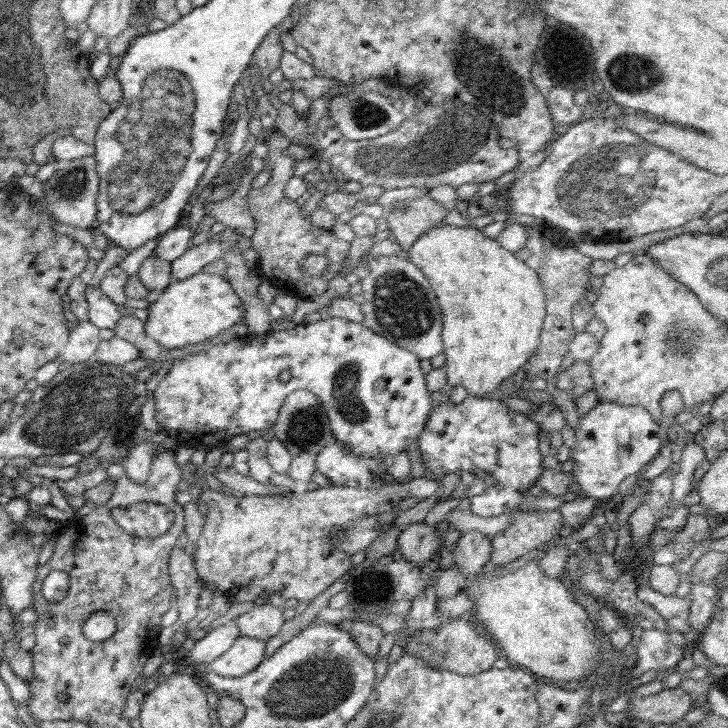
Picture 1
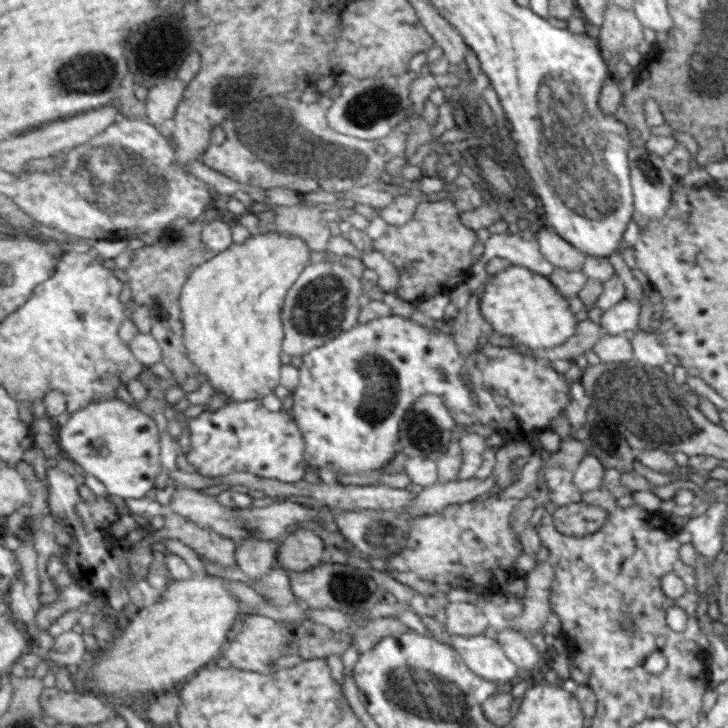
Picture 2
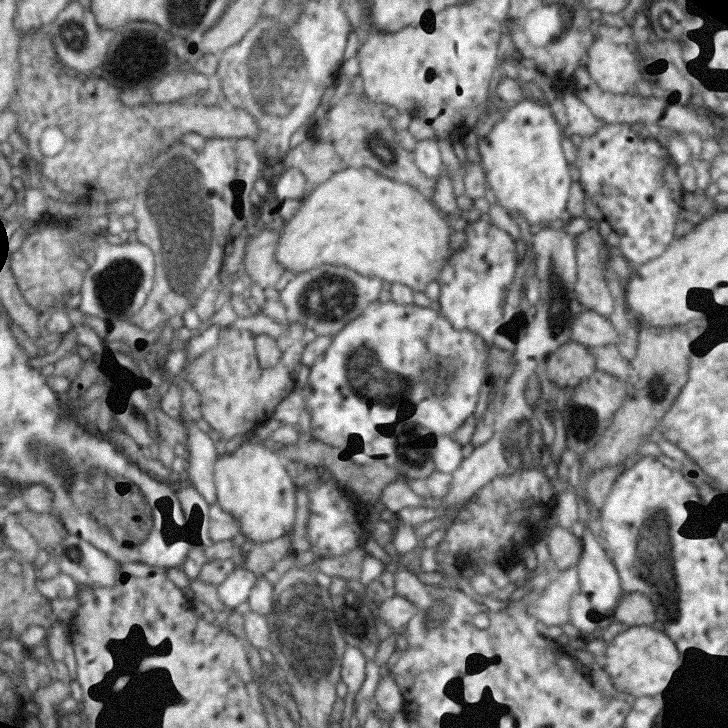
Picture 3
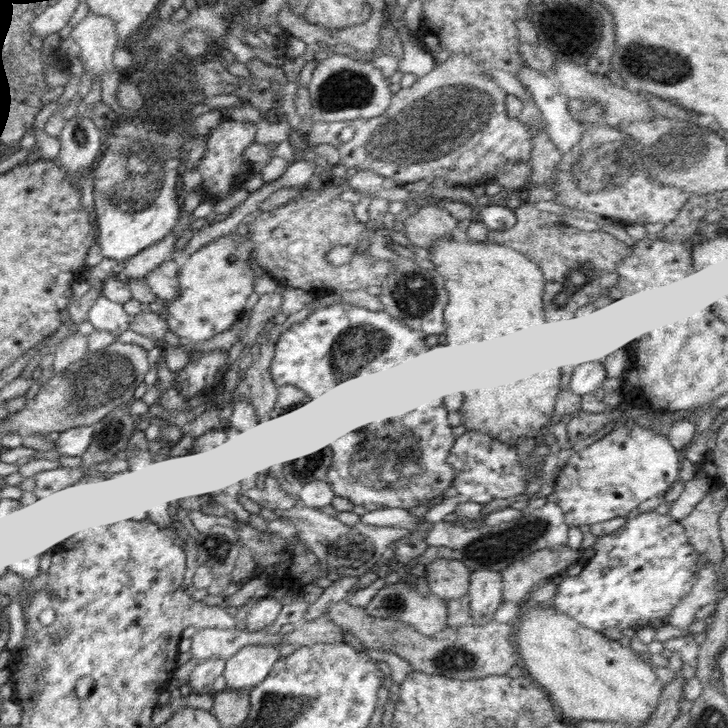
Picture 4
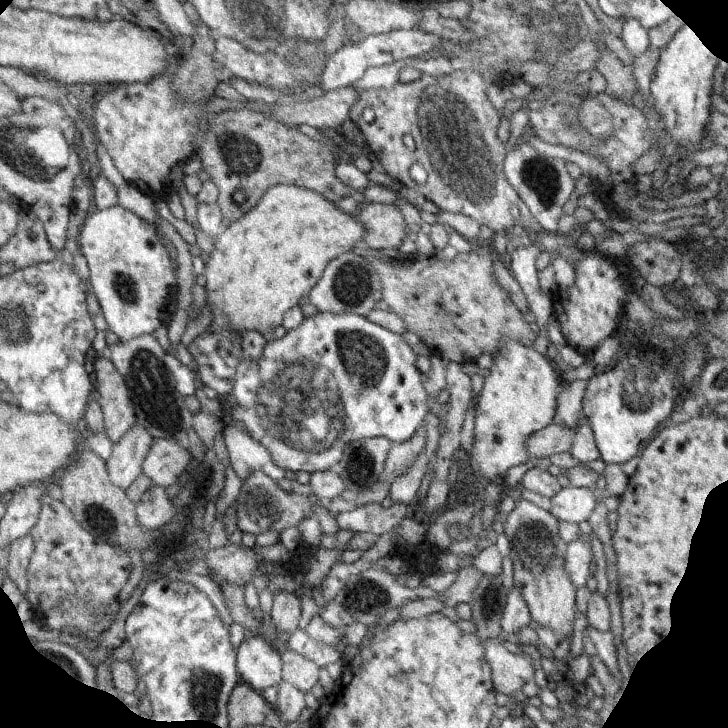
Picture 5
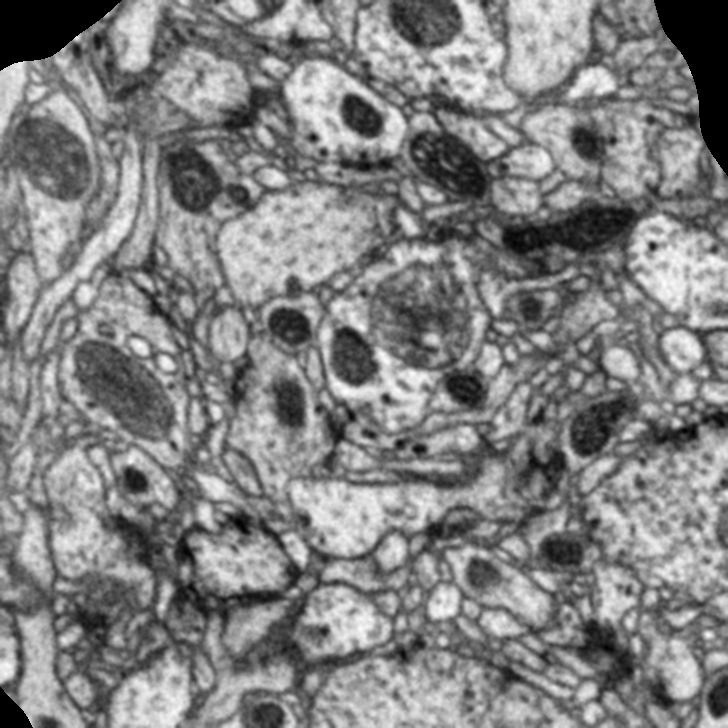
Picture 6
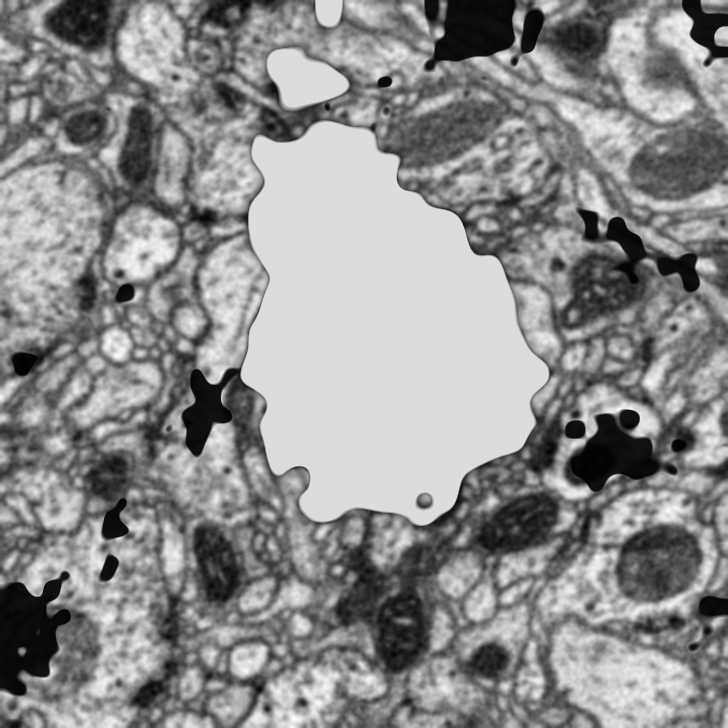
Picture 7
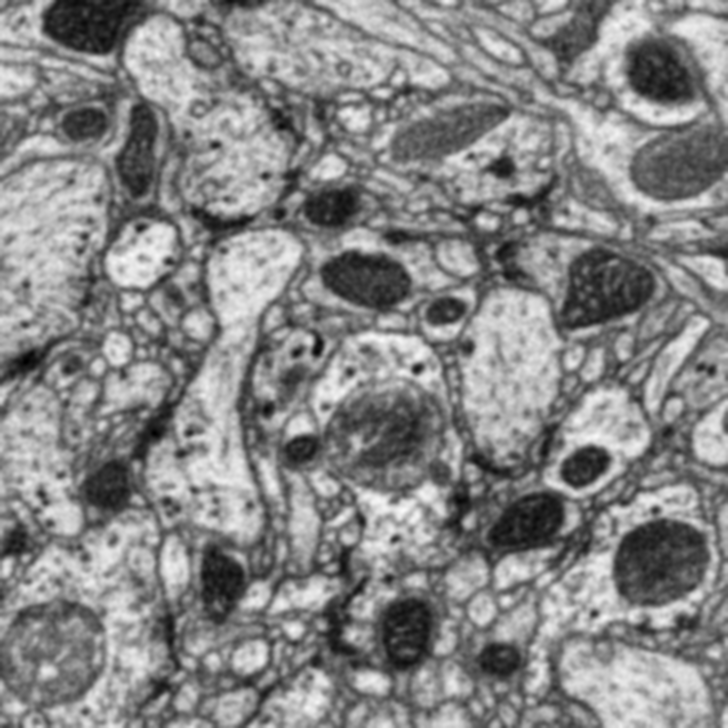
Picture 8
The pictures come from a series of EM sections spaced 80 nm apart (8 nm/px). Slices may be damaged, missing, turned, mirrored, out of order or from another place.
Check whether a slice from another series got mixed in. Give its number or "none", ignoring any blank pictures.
none

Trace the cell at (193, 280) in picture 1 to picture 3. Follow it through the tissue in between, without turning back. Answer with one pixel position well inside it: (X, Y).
(252, 484)

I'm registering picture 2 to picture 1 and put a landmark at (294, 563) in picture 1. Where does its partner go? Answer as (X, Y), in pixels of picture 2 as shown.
(433, 563)

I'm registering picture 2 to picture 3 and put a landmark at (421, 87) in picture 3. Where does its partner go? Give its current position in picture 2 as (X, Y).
(83, 321)

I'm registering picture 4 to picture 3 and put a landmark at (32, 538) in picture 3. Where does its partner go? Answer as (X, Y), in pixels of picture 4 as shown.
(80, 99)

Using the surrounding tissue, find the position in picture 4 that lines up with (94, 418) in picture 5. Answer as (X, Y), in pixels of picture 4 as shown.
(538, 597)

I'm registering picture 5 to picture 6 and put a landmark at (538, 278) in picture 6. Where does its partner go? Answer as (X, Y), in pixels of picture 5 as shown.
(231, 506)

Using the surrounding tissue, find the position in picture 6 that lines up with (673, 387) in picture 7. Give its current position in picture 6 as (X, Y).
(258, 73)

